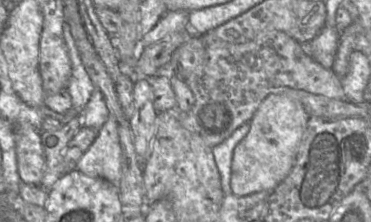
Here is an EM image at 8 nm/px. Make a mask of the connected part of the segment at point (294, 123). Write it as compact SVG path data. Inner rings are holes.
M270 94L259 105L249 122L247 135L234 148L230 187L234 195L247 196L277 187L289 174L300 148L308 113L296 99Z

